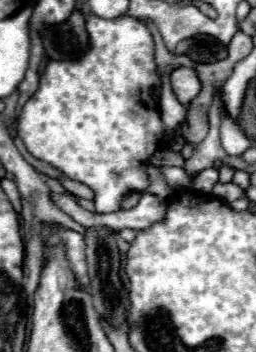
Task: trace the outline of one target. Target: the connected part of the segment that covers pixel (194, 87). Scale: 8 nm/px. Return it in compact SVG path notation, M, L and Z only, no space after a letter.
M187 66L175 68L171 72L171 84L183 106L189 106L191 100L201 92L201 80L195 68L187 68Z

